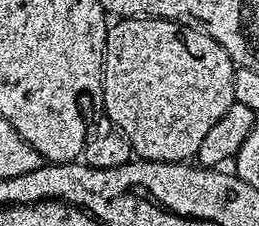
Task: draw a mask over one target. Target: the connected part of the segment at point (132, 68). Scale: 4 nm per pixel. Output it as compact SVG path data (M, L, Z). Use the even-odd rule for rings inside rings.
M121 18L109 25L106 36L104 104L102 110L111 122L118 124L118 128L122 128L122 132L126 132L126 136L132 145L133 155L137 159L146 162L188 162L195 159L206 132L210 132L210 128L214 128L214 124L218 124L218 120L222 120L226 108L230 108L230 104L236 101L234 96L234 72L236 69L232 57L209 34L205 34L203 29L197 28L195 25L185 24L183 21L167 22L165 18Z

